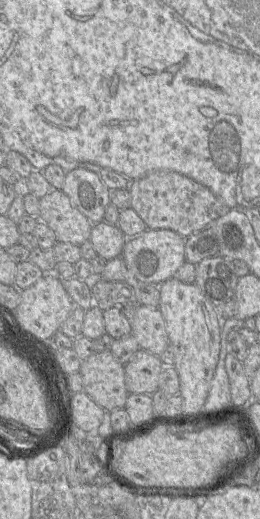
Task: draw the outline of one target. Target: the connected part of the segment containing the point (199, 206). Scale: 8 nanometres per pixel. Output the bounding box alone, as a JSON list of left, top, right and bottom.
[130,171,229,238]

